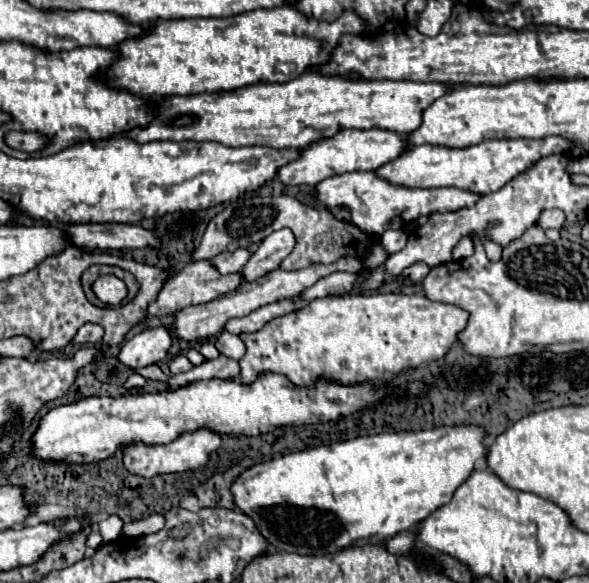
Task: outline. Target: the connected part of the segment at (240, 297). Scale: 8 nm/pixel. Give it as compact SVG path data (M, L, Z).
M344 256L336 264L328 264L328 266L326 264L312 264L308 268L292 270L292 272L272 270L272 272L268 272L266 276L262 276L254 282L242 282L240 288L236 288L234 292L228 292L226 296L220 296L220 298L216 298L212 302L206 302L206 304L188 306L188 308L176 312L174 314L174 324L170 326L170 330L172 330L174 338L180 338L184 342L192 342L192 340L198 342L198 340L204 340L204 338L214 338L224 330L224 324L230 318L244 318L250 312L258 310L260 306L266 306L266 304L272 304L272 302L278 302L278 300L284 300L284 298L298 296L300 292L304 292L306 288L310 288L312 284L316 284L320 278L324 278L328 274L334 274L334 272L360 274L362 270L364 270L362 262L358 258L352 258L352 256Z

